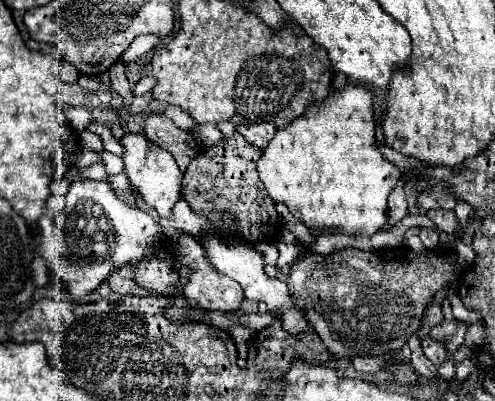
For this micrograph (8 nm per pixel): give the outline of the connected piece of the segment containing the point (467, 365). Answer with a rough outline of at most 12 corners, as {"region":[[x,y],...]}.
{"region":[[471,360],[455,362],[456,377],[465,380],[476,370]]}

